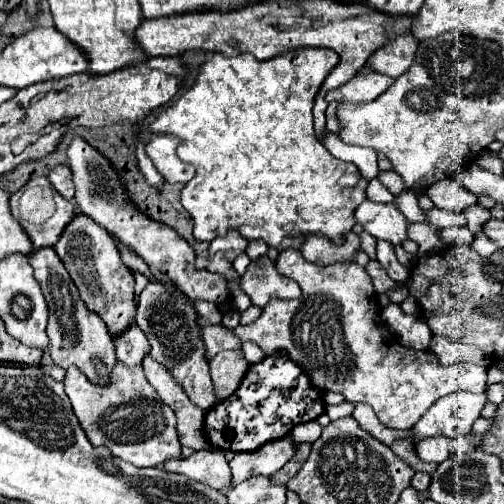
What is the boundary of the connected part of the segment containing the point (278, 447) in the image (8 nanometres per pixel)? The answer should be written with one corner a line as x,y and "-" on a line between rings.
290,435
267,442
255,452
237,452
229,462
233,474
233,484
229,484
229,488
235,488
249,476
275,474
293,454
295,454
295,442

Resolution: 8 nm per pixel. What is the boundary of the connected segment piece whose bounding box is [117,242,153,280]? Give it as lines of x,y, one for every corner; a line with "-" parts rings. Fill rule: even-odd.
117,242
117,246
119,246
119,250
121,250
121,258
123,258
123,262
127,264
127,268
131,268
131,270
137,270
137,272
141,272
143,276
147,276
149,280
153,278
151,276
151,270
149,270
149,266
137,256
137,254
133,254
131,250
127,250
123,244
119,244

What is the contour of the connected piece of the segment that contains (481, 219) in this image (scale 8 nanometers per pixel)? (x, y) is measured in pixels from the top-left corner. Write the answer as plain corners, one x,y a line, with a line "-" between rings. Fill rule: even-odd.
473,204
469,208
465,208
465,216
467,216
467,226
473,234
479,234
481,232
481,226
491,218
489,210
483,208
481,204

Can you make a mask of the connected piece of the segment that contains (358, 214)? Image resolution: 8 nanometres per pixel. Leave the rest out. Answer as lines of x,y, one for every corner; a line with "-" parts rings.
365,200
355,210
355,220
375,238
383,238
387,242
401,244
407,240
407,220
393,204
377,204

